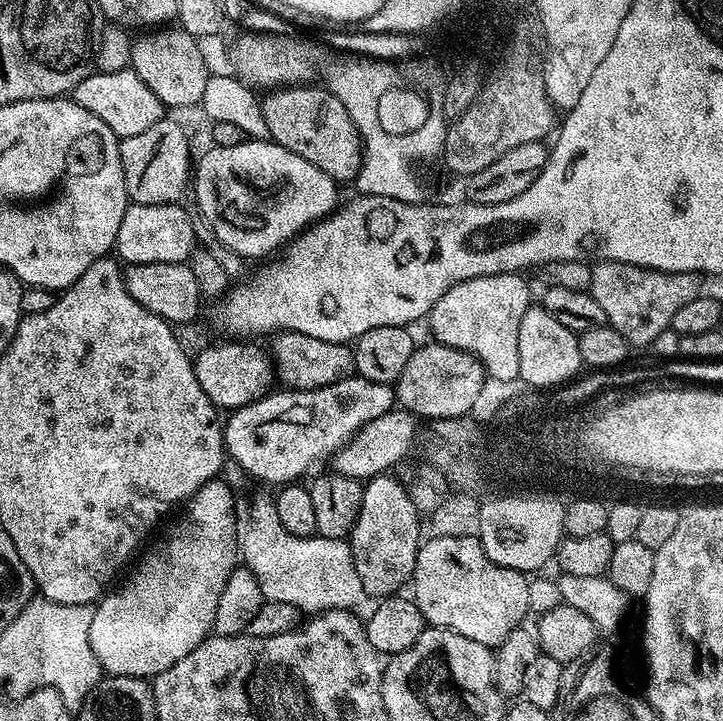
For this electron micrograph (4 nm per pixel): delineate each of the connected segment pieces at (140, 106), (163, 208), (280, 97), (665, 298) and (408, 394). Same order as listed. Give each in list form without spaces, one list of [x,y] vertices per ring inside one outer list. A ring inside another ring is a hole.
[[[131,67],[118,70],[117,73],[97,71],[86,77],[77,88],[72,89],[71,99],[80,108],[85,108],[114,130],[117,138],[142,134],[142,130],[150,130],[150,126],[162,119],[162,105],[143,80],[134,73]]]
[[[129,203],[126,214],[122,214],[122,226],[118,226],[115,255],[125,265],[154,264],[156,262],[185,263],[197,247],[196,228],[192,225],[187,210],[180,207],[179,203]]]
[[[323,86],[312,87],[277,88],[260,100],[262,118],[271,143],[298,154],[298,158],[306,158],[306,162],[325,172],[331,180],[355,181],[360,165],[360,143],[352,120],[332,92]]]
[[[606,260],[592,264],[590,291],[594,302],[598,302],[598,306],[602,306],[602,310],[606,313],[609,327],[624,336],[629,345],[651,346],[654,338],[658,338],[658,334],[662,334],[662,330],[672,326],[674,314],[678,314],[678,310],[682,310],[682,306],[686,306],[686,302],[694,302],[694,298],[698,295],[696,280],[697,277],[690,272],[656,272],[653,268],[639,268],[633,264],[619,264]]]
[[[439,342],[431,343],[421,348],[419,345],[410,354],[410,362],[406,362],[394,385],[395,403],[417,418],[425,416],[428,422],[466,415],[470,402],[477,397],[485,382],[485,370],[469,352]]]

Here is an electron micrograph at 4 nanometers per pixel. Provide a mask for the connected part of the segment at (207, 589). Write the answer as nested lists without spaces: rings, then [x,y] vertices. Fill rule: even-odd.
[[[224,478],[204,484],[187,501],[183,512],[184,517],[173,526],[164,545],[154,549],[117,592],[109,591],[94,607],[93,621],[90,622],[90,646],[107,675],[155,678],[170,670],[174,662],[182,662],[182,658],[208,639],[213,631],[214,614],[218,614],[218,598],[222,598],[222,590],[226,590],[230,574],[238,567],[238,507],[232,497],[231,486]]]

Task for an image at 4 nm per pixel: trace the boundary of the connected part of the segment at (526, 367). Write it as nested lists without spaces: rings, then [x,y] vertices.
[[[543,306],[528,307],[526,314],[522,314],[522,326],[518,326],[520,379],[537,390],[552,390],[568,384],[582,372],[579,346],[577,333],[566,330],[566,326],[562,326],[562,322],[554,319]]]

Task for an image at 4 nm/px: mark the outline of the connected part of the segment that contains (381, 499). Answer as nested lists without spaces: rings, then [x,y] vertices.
[[[385,474],[374,476],[364,484],[362,506],[358,510],[358,518],[350,533],[350,543],[354,566],[358,570],[358,576],[362,578],[362,584],[378,598],[399,593],[403,589],[400,587],[403,584],[405,587],[411,581],[412,571],[416,569],[418,550],[422,543],[421,527],[421,513],[416,510],[410,494],[399,479],[395,480],[392,474]]]

